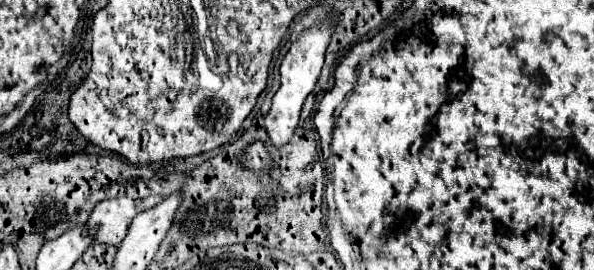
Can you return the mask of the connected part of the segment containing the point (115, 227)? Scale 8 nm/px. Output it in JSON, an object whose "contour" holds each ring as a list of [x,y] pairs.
{"contour":[[[127,196],[115,200],[103,200],[91,212],[85,230],[95,230],[93,234],[95,244],[107,244],[117,248],[127,236],[131,220],[159,202],[161,202],[159,196],[151,196],[145,200],[131,200]]]}

